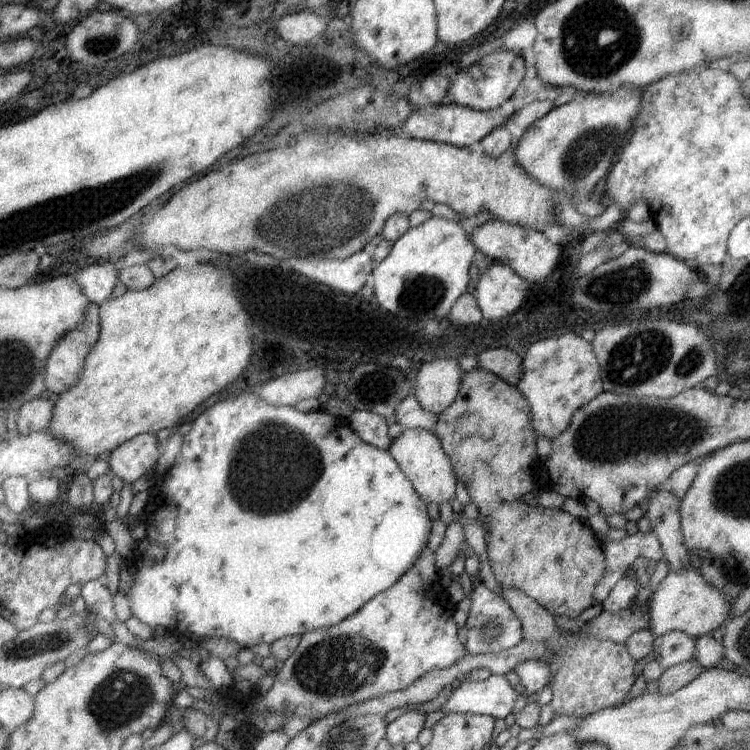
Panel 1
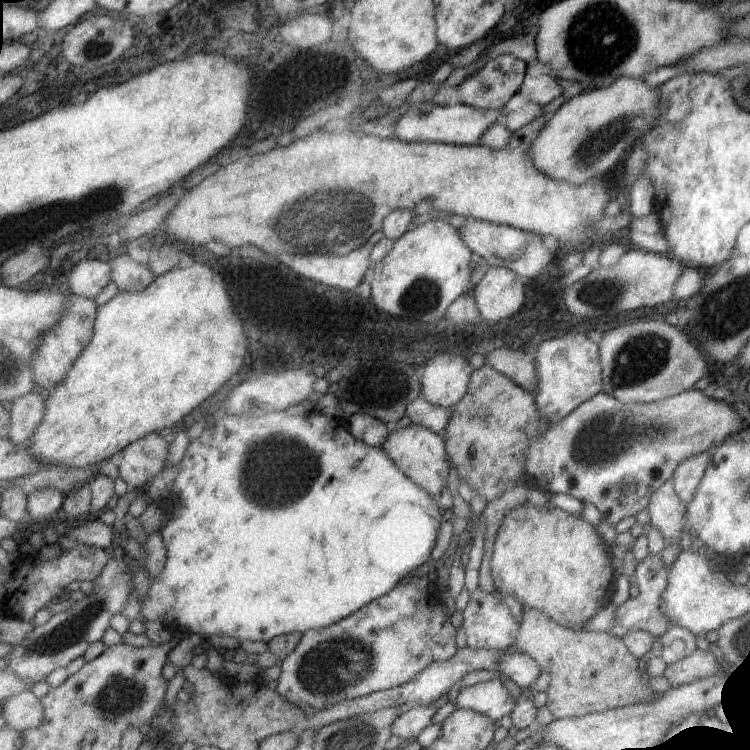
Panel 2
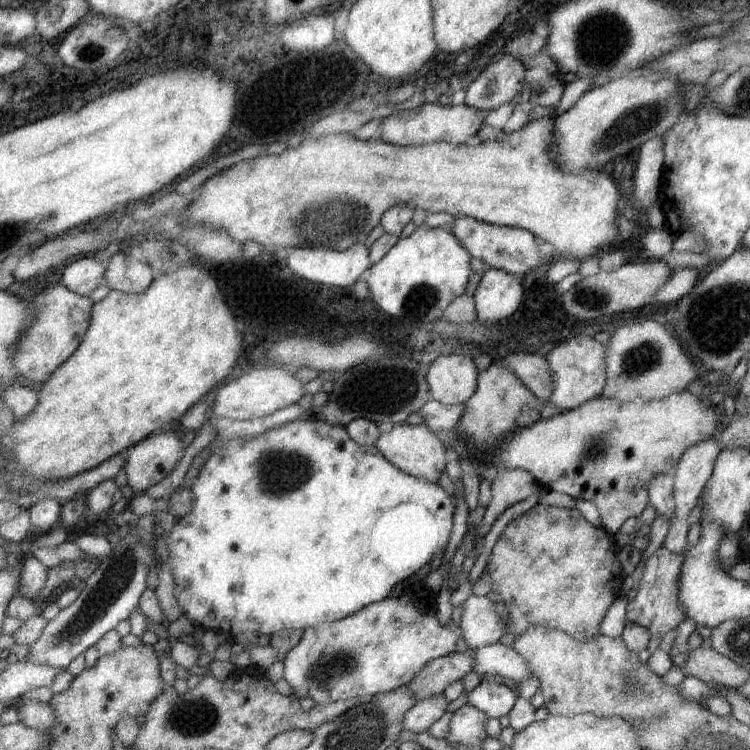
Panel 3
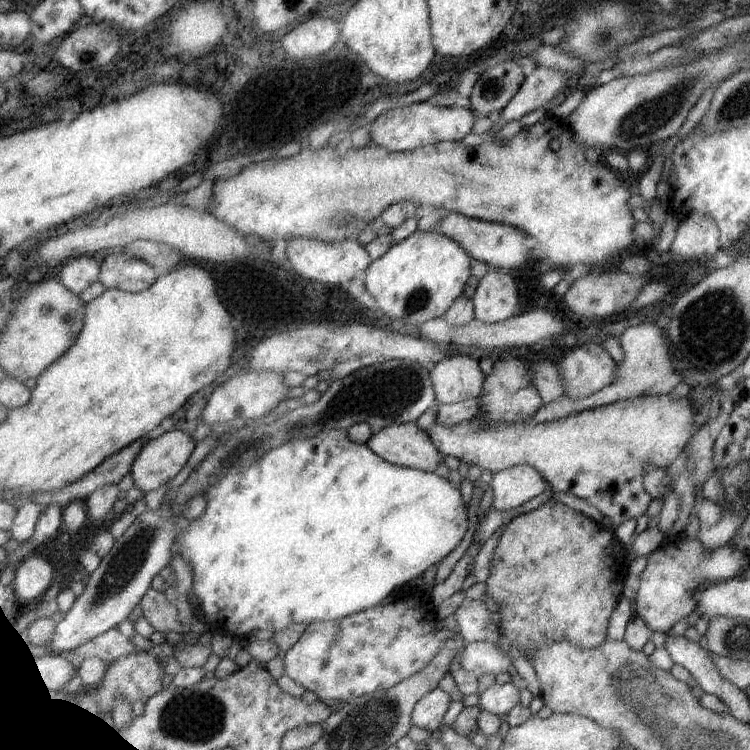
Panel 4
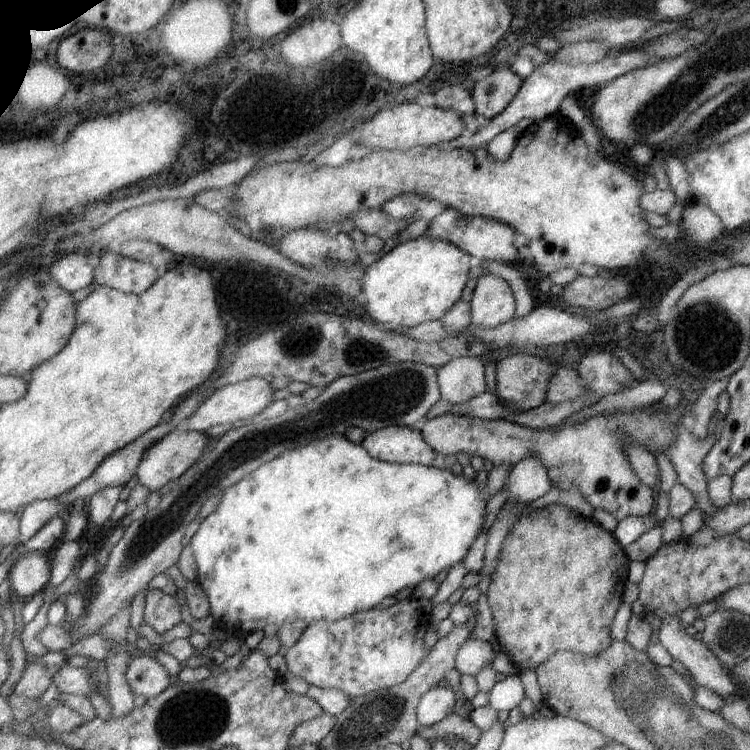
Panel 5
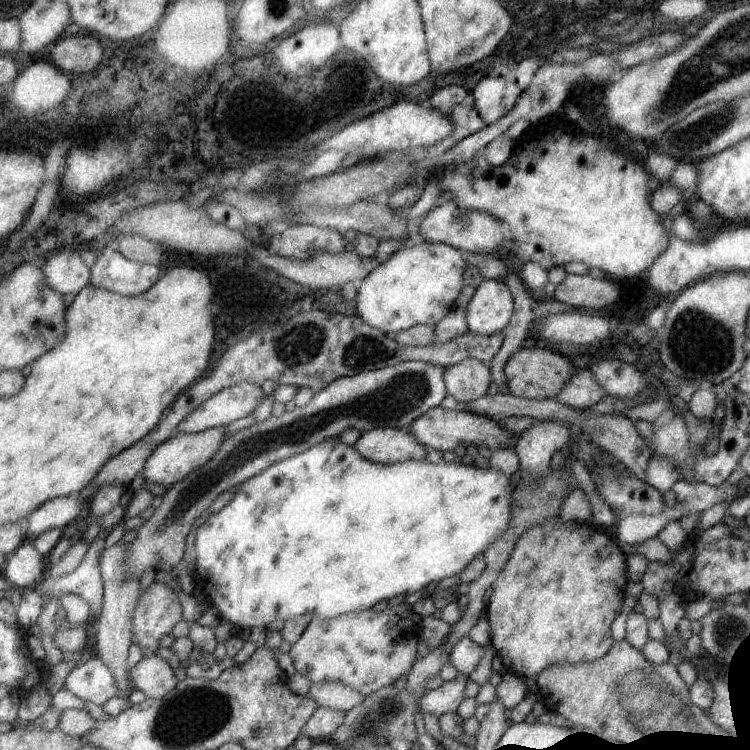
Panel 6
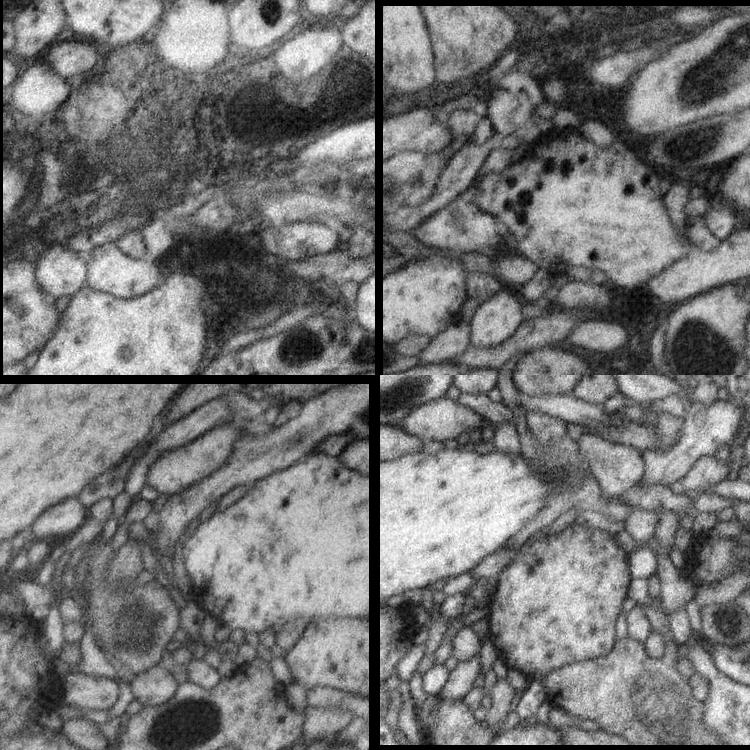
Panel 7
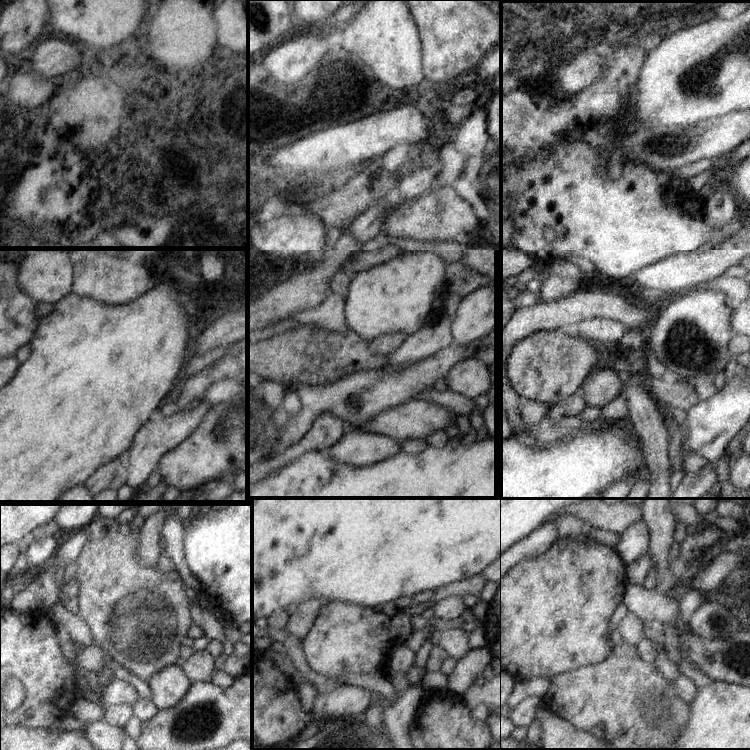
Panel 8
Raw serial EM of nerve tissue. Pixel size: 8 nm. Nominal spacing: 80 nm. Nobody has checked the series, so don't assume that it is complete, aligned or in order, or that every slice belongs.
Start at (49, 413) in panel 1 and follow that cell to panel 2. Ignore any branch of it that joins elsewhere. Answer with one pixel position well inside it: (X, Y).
(27, 412)

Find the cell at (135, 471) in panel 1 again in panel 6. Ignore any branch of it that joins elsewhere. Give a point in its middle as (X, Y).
(172, 460)

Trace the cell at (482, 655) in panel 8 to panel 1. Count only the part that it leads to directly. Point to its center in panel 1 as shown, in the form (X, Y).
(405, 729)

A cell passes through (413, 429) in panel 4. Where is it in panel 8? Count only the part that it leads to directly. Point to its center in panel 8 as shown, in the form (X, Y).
(359, 447)

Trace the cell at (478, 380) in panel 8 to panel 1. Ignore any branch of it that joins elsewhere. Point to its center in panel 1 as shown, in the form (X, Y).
(437, 382)

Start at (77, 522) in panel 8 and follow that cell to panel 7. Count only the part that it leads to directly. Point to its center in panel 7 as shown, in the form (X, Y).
(62, 519)

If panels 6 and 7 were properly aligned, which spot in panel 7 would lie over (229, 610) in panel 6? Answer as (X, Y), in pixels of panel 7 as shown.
(222, 618)

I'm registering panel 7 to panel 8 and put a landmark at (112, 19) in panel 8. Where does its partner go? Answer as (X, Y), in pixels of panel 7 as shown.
(120, 23)

